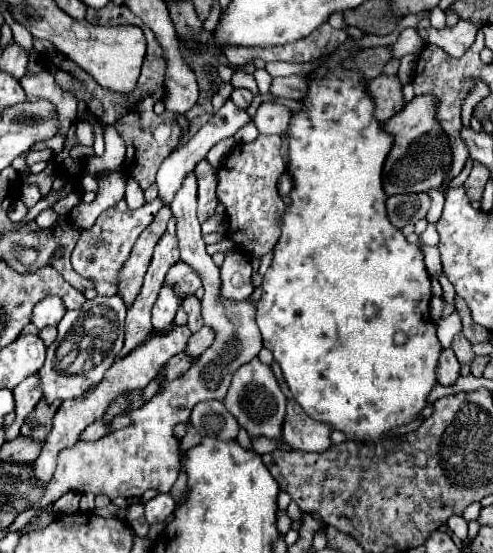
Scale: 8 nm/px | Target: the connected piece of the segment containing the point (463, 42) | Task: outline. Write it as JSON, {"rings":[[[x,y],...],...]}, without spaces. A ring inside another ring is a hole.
{"rings":[[[459,20],[453,28],[437,30],[437,28],[429,26],[425,30],[417,28],[417,32],[419,32],[419,36],[423,36],[421,38],[423,42],[443,48],[453,58],[461,58],[471,48],[471,44],[475,42],[477,28],[469,20]]]}

